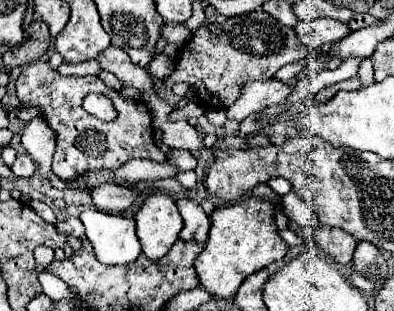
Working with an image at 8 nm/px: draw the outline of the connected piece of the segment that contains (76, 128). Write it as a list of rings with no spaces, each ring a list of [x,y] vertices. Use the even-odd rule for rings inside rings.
[[[47,61],[27,65],[17,77],[17,97],[25,107],[39,107],[51,129],[57,133],[57,149],[53,155],[53,171],[59,179],[73,179],[83,169],[117,169],[129,159],[165,161],[165,153],[153,141],[151,113],[141,101],[127,101],[117,91],[109,89],[99,77],[63,77]],[[89,93],[109,97],[117,109],[117,119],[105,123],[89,115],[81,103]]]

